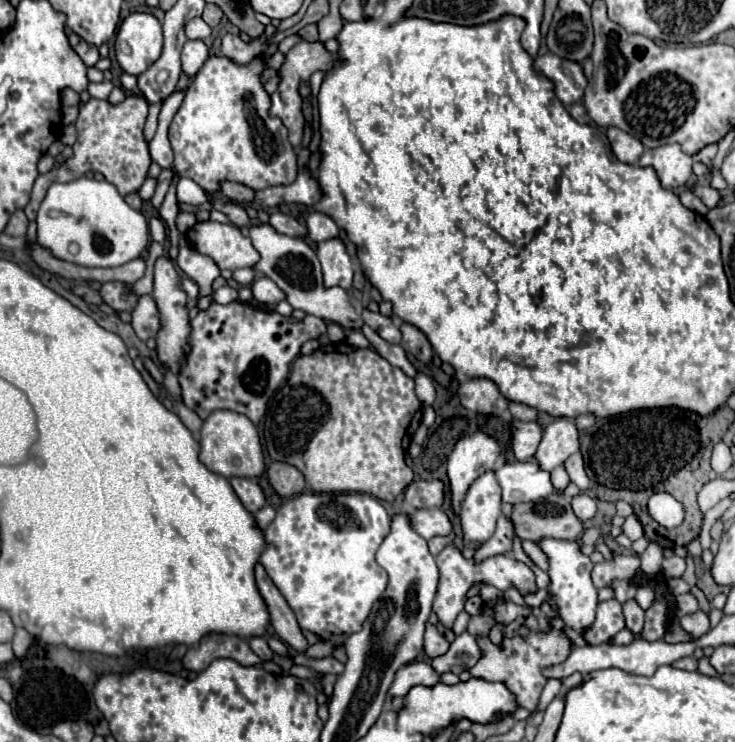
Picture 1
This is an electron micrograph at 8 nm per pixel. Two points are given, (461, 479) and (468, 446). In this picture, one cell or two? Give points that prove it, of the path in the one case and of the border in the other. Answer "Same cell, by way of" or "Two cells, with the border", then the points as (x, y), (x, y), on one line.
Same cell, by way of (457, 476), (463, 461)

